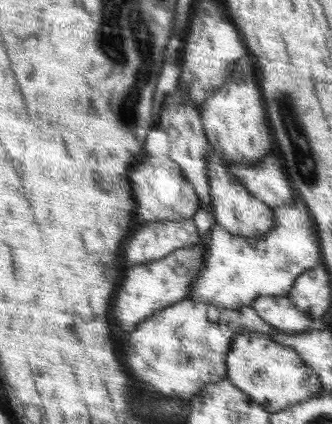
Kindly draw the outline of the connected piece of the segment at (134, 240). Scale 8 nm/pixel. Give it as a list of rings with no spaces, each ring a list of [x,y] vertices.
[[[192,218],[164,220],[135,226],[123,245],[125,265],[148,264],[172,251],[193,247],[200,241]]]

